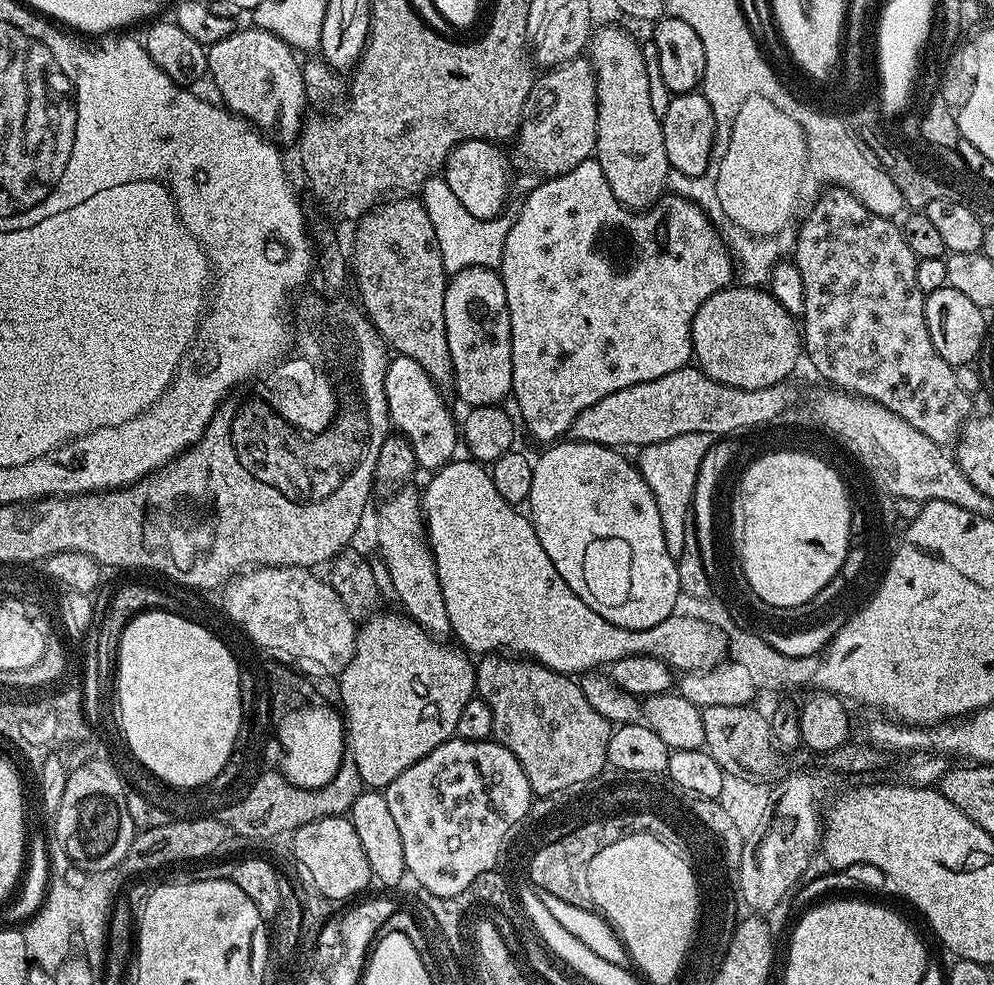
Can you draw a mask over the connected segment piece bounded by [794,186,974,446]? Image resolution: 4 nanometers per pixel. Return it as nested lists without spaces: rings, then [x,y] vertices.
[[[835,186],[821,192],[818,199],[809,208],[812,209],[809,210],[808,217],[806,217],[807,212],[803,217],[804,225],[802,225],[802,220],[794,236],[794,252],[796,248],[794,259],[798,266],[798,274],[802,274],[802,291],[806,293],[802,317],[803,351],[806,353],[806,360],[812,363],[813,370],[822,379],[828,380],[824,382],[829,385],[842,392],[850,392],[854,396],[861,396],[886,406],[886,410],[890,410],[894,414],[898,414],[898,418],[910,422],[910,426],[914,426],[914,430],[922,430],[922,434],[926,434],[926,438],[930,438],[938,445],[955,445],[956,441],[960,439],[960,429],[968,423],[973,415],[972,401],[974,400],[971,395],[962,390],[961,386],[958,386],[955,367],[948,364],[946,358],[942,358],[942,354],[938,354],[938,350],[934,350],[934,342],[930,342],[930,330],[926,330],[926,310],[924,309],[926,294],[922,290],[918,290],[918,281],[914,274],[917,258],[914,250],[910,250],[910,246],[906,246],[901,225],[895,219],[874,214],[853,192],[847,192],[844,188]]]

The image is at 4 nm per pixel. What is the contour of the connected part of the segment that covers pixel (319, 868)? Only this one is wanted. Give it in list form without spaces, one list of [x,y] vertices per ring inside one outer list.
[[[347,815],[318,818],[314,822],[306,822],[306,826],[296,829],[291,833],[292,852],[295,863],[306,866],[306,871],[313,878],[313,887],[317,888],[325,899],[331,902],[348,900],[351,896],[359,894],[363,888],[369,887],[372,879],[370,862],[366,862],[366,853],[362,851],[362,842],[358,842],[358,830],[354,830],[351,819]]]

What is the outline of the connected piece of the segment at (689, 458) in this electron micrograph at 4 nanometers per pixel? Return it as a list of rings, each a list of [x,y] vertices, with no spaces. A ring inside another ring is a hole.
[[[678,434],[678,438],[666,438],[666,442],[654,442],[639,449],[638,467],[646,486],[650,486],[654,494],[654,502],[658,502],[668,553],[674,557],[682,554],[682,546],[685,545],[684,520],[686,513],[692,511],[698,466],[702,466],[702,458],[706,458],[706,450],[710,450],[713,442],[714,438],[710,434]]]

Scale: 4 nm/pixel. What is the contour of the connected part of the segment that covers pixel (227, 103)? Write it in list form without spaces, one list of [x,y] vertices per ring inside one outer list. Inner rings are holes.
[[[255,26],[247,27],[241,27],[208,48],[207,75],[216,83],[223,107],[243,116],[261,130],[277,128],[281,145],[292,139],[293,143],[301,135],[306,109],[301,61],[296,60],[297,53],[282,42],[282,38]]]

